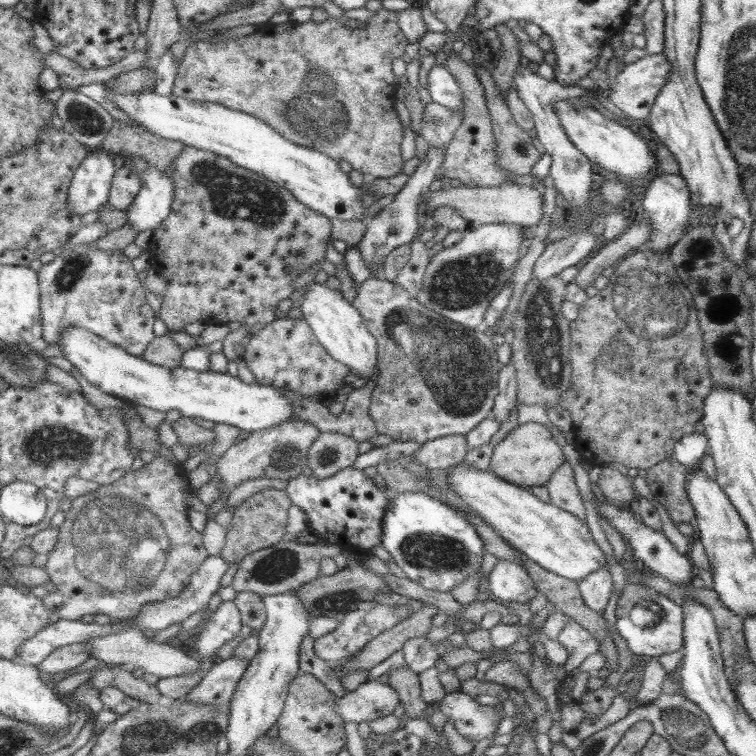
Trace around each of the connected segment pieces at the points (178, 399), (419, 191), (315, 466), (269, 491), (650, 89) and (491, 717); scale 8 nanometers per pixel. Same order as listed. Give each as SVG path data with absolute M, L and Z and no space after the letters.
M68 327L60 336L58 344L62 347L63 358L72 363L77 371L88 383L100 387L105 393L130 401L135 405L142 405L160 412L178 410L184 417L198 417L215 423L231 424L246 430L248 433L270 428L283 422L295 420L293 402L277 388L260 383L246 384L238 377L229 376L228 373L198 372L180 367L166 369L138 356L128 354L123 348L101 339L87 328Z
M430 146L425 159L421 161L416 171L409 176L402 190L397 192L391 201L386 201L372 218L363 220L366 224L366 234L364 234L364 238L360 240L357 247L366 264L380 265L380 263L384 263L392 250L412 243L413 239L418 236L418 216L422 212L423 196L429 192L430 184L440 176L445 150L446 148L443 148L443 146Z
M321 432L309 446L308 464L316 478L336 474L353 465L358 454L358 441L340 432Z
M268 487L246 499L234 510L231 527L227 528L226 542L219 555L230 565L240 563L251 552L266 548L282 541L287 533L288 510L291 506L290 497L284 490Z
M647 54L645 57L627 64L616 76L616 83L609 88L609 99L616 108L620 108L627 116L647 121L651 106L655 103L655 97L671 74L671 64L666 55Z
M461 690L446 693L438 703L446 722L452 720L455 730L466 740L476 743L496 735L501 719L495 708L478 704Z

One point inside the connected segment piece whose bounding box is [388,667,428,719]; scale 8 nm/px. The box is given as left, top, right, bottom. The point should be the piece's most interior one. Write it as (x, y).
(405, 680)

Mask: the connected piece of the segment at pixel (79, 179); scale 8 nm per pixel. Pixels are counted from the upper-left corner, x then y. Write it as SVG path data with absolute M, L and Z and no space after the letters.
M91 149L74 171L68 189L67 205L74 214L88 214L108 202L113 174L112 158L101 150Z

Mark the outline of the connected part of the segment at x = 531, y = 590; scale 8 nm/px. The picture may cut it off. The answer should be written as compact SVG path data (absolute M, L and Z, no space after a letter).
M498 559L490 572L489 589L504 603L530 602L540 594L524 567L504 559Z

